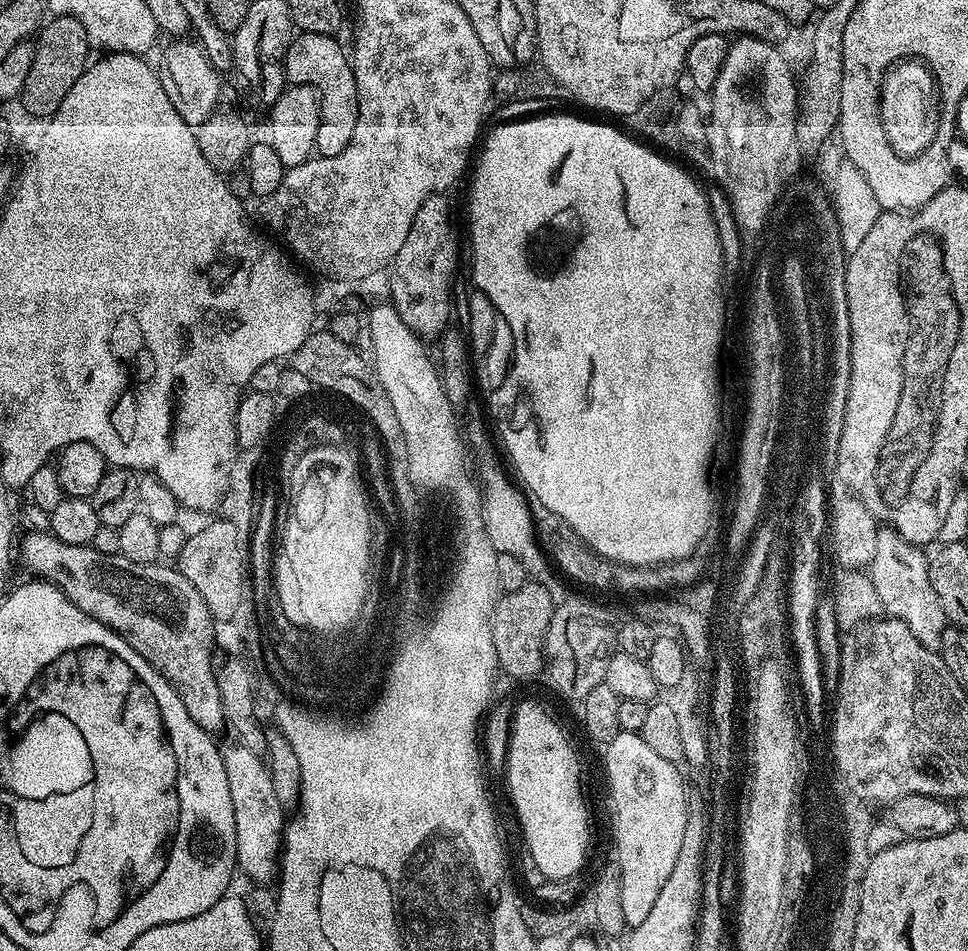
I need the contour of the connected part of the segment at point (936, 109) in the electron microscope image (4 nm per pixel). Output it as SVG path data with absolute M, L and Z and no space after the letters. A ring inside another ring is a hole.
M903 60L889 69L880 90L880 117L895 153L910 158L920 156L929 148L939 128L941 111L935 76L926 64Z

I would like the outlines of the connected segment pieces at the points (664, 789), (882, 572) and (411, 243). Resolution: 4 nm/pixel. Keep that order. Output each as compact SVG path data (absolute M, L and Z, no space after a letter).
M619 731L615 738L603 749L606 756L605 767L610 774L610 787L616 792L616 815L618 833L618 862L621 868L622 915L626 917L629 929L638 927L650 914L658 890L662 890L670 870L678 862L678 850L682 850L682 838L686 834L690 800L684 797L684 780L680 768L661 758L653 748L642 742L639 732Z
M881 527L874 542L870 575L885 613L891 619L906 622L918 642L927 648L936 648L944 634L946 621L942 602L938 602L938 594L934 594L934 586L930 586L929 557L924 556L924 552L921 545L906 542L906 538L898 535L893 528Z
M444 194L431 196L426 198L426 202L422 202L422 206L418 206L418 214L414 214L410 234L406 234L402 250L398 250L390 265L390 302L398 310L402 322L406 322L406 326L410 326L410 330L414 330L421 338L439 337L449 327L448 319L452 316L452 279L456 276L456 232L452 229L452 204L448 198Z

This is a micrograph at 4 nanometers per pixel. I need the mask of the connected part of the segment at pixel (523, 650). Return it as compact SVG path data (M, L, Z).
M527 582L514 590L505 592L496 601L494 612L497 615L492 619L492 650L494 660L497 665L504 667L504 672L508 676L513 676L516 680L528 680L531 676L536 676L545 671L544 662L544 639L550 630L550 618L552 617L553 605L547 586L537 582Z

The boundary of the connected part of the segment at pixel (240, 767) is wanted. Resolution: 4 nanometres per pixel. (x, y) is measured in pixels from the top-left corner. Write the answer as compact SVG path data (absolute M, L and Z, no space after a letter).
M232 742L227 749L223 749L224 765L226 766L226 783L230 785L230 803L234 805L234 834L236 835L236 867L239 875L249 876L256 884L273 883L278 872L280 854L284 843L284 829L286 827L286 813L278 804L274 794L274 785L268 765L261 757L250 754L244 745Z

